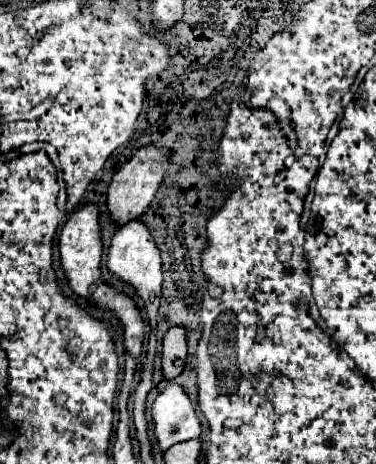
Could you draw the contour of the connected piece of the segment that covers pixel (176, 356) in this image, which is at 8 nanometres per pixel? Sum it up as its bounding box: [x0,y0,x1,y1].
[161,327,187,381]

